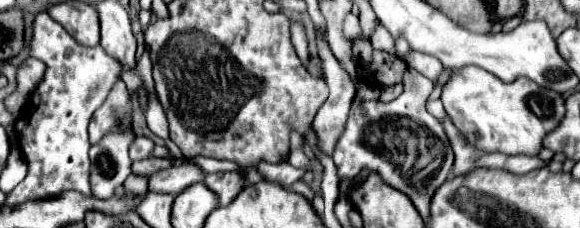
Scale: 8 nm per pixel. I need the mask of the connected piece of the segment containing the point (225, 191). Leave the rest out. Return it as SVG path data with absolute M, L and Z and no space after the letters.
M227 171L227 173L209 173L205 177L205 185L217 193L219 197L219 205L225 207L229 205L239 191L243 191L243 187L247 185L245 175L239 171Z

